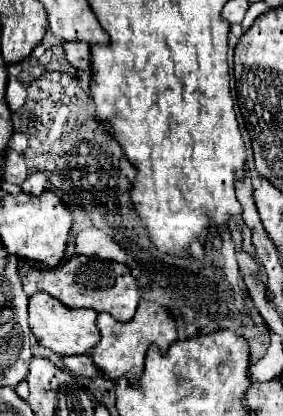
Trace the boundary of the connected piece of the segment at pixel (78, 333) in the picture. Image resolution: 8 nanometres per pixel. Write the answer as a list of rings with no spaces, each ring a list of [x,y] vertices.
[[[35,293],[33,297],[29,297],[31,331],[35,333],[37,341],[43,347],[47,347],[63,357],[91,353],[91,349],[99,343],[99,329],[97,329],[95,321],[97,321],[95,309],[69,309],[61,301],[57,301],[55,297],[51,297],[47,293]]]

